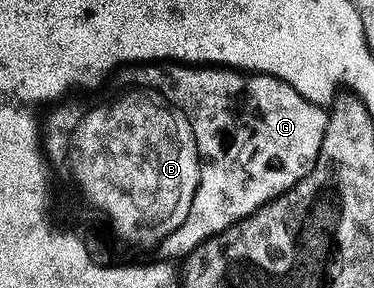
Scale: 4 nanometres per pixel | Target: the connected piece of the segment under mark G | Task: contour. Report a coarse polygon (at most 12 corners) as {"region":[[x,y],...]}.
{"region":[[153,63],[198,179],[161,262],[293,189],[329,114],[277,77]]}

